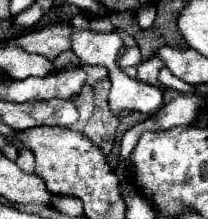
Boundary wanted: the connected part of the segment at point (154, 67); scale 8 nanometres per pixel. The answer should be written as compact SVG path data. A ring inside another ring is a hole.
M152 55L148 61L144 61L144 63L140 63L136 69L138 69L138 75L136 75L136 79L140 81L140 83L146 83L146 85L152 85L152 87L156 87L156 89L162 89L162 85L160 85L160 81L158 81L158 71L164 67L164 63L156 57L156 55Z

